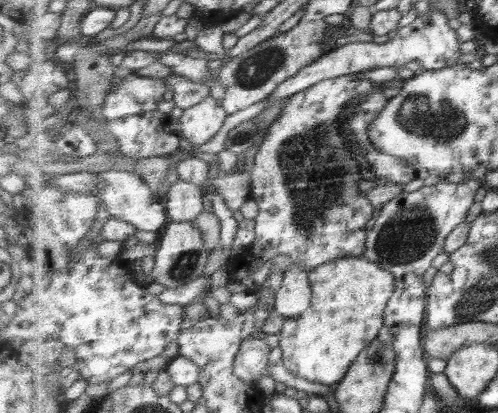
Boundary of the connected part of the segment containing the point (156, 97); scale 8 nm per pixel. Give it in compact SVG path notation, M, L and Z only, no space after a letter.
M131 73L122 80L112 87L103 107L103 114L109 121L160 109L169 90L168 81L164 79Z

